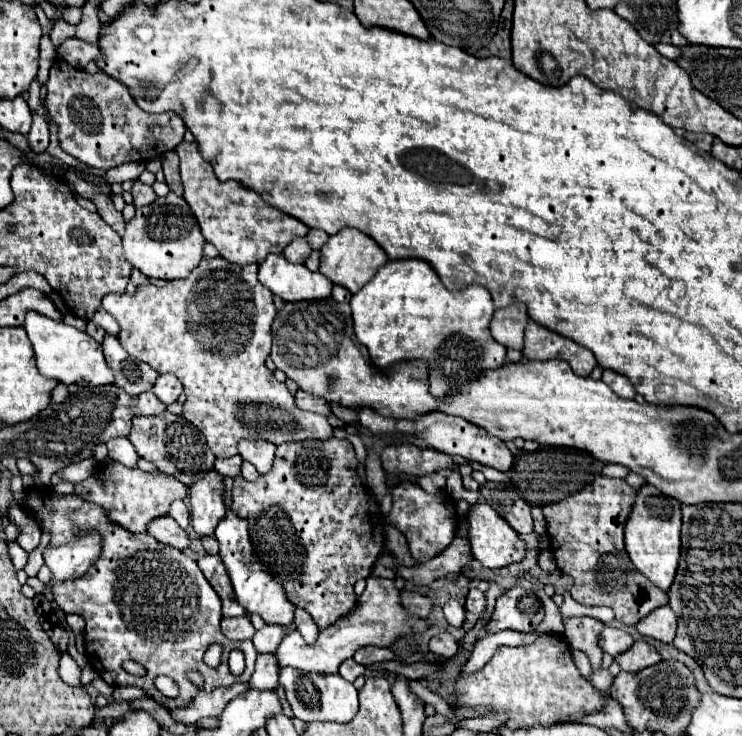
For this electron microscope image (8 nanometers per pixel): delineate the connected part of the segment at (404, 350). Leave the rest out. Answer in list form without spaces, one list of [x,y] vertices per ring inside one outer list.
[[[400,259],[388,261],[382,265],[376,275],[356,293],[350,301],[352,307],[352,323],[356,339],[368,349],[372,363],[378,369],[386,369],[398,361],[426,361],[430,369],[428,385],[434,397],[448,397],[470,381],[478,379],[484,369],[498,369],[506,363],[506,349],[494,341],[490,335],[490,319],[494,313],[494,303],[490,291],[482,285],[468,285],[460,291],[448,291],[438,279],[436,271],[422,259]]]

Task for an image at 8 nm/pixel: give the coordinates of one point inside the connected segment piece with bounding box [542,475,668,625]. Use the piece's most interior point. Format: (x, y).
(586, 529)

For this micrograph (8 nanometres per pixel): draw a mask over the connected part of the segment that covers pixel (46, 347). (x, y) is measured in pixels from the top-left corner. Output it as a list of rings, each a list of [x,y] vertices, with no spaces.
[[[28,311],[24,319],[24,329],[28,333],[28,339],[32,343],[38,371],[44,377],[58,379],[64,385],[78,383],[78,385],[106,385],[112,383],[110,367],[104,361],[102,347],[96,343],[88,333],[78,331],[76,327],[70,327],[62,321],[54,321],[50,317],[44,317],[36,311]]]

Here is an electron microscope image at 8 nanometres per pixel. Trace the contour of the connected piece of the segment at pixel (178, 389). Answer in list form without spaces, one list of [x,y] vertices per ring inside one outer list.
[[[164,373],[164,375],[158,375],[156,383],[154,383],[154,389],[152,393],[166,405],[174,403],[178,399],[178,395],[182,393],[182,383],[176,375],[172,373]]]

